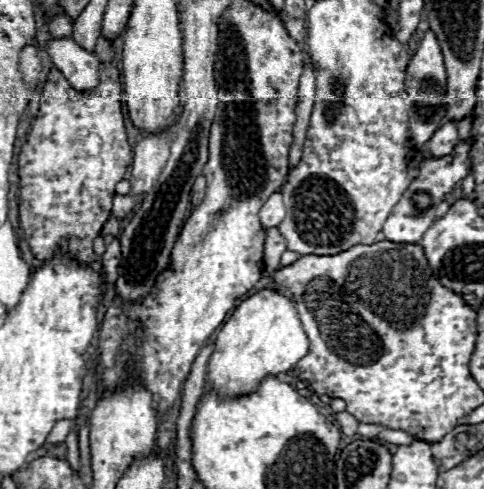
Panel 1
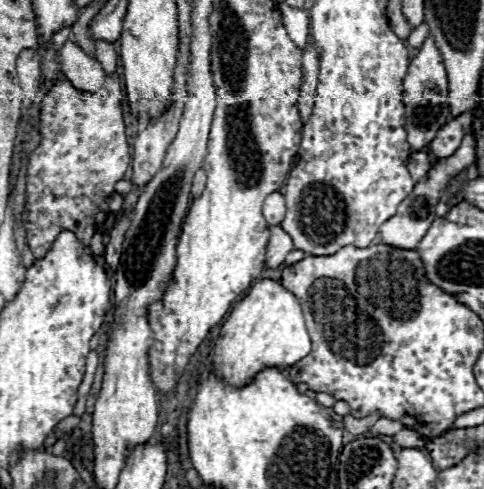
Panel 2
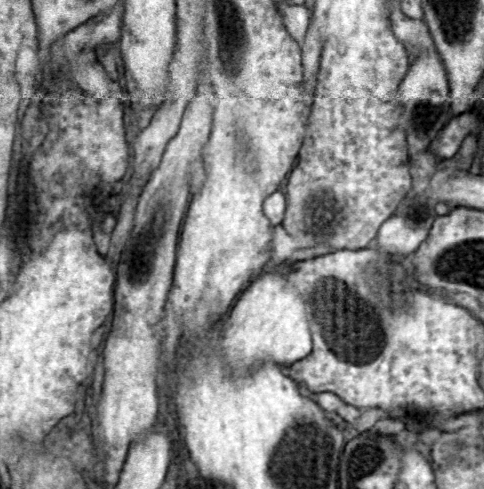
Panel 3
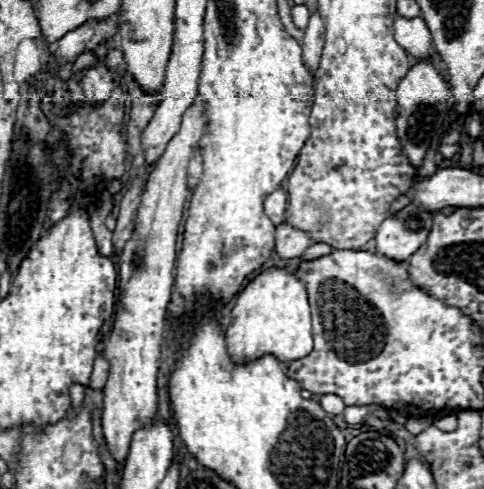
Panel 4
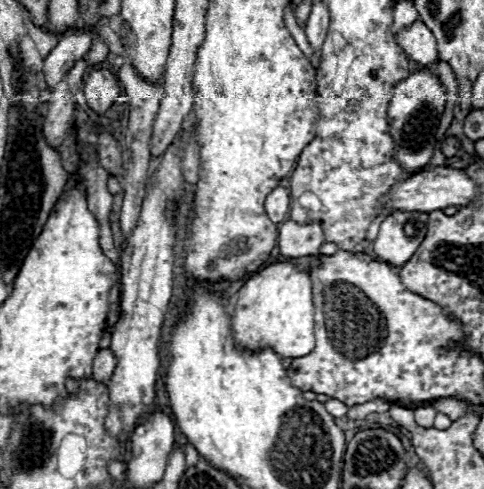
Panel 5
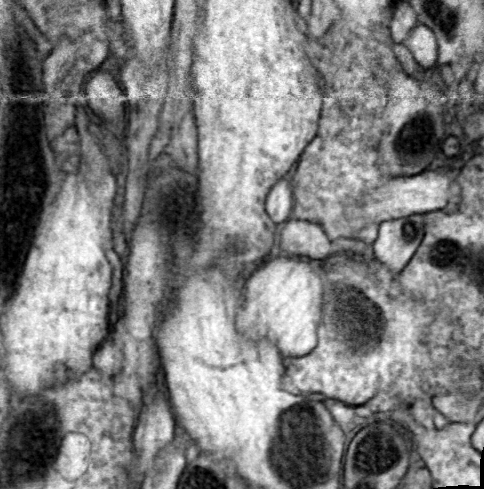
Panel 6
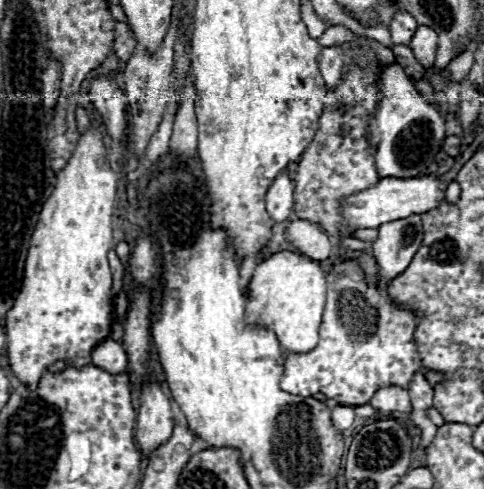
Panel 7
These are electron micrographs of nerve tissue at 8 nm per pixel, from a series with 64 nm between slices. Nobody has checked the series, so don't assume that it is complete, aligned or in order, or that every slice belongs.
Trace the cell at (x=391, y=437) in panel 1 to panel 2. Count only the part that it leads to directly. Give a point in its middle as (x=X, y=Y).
(x=409, y=439)

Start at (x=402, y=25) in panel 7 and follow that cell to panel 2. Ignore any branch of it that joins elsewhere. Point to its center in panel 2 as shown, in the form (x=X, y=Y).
(x=413, y=1)

